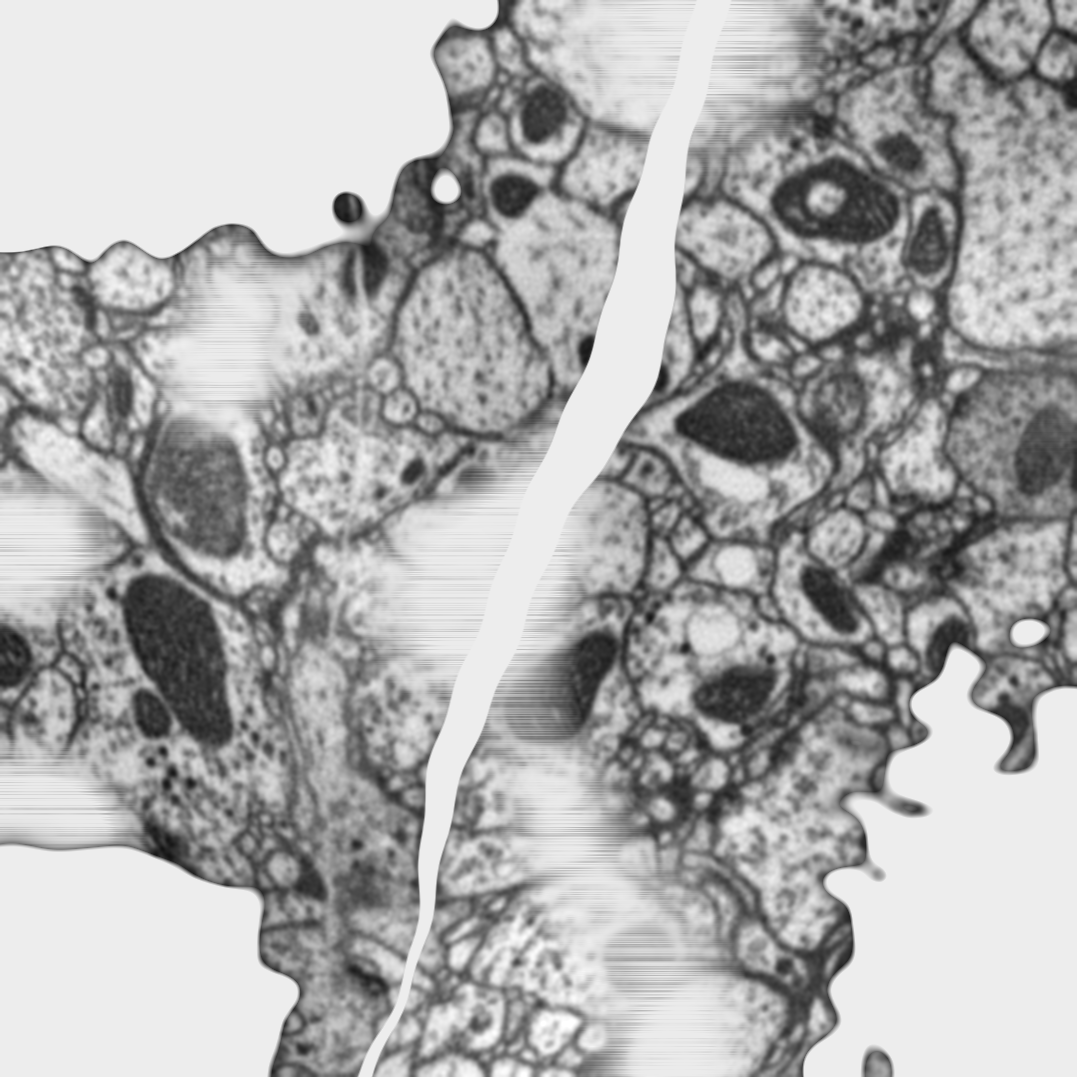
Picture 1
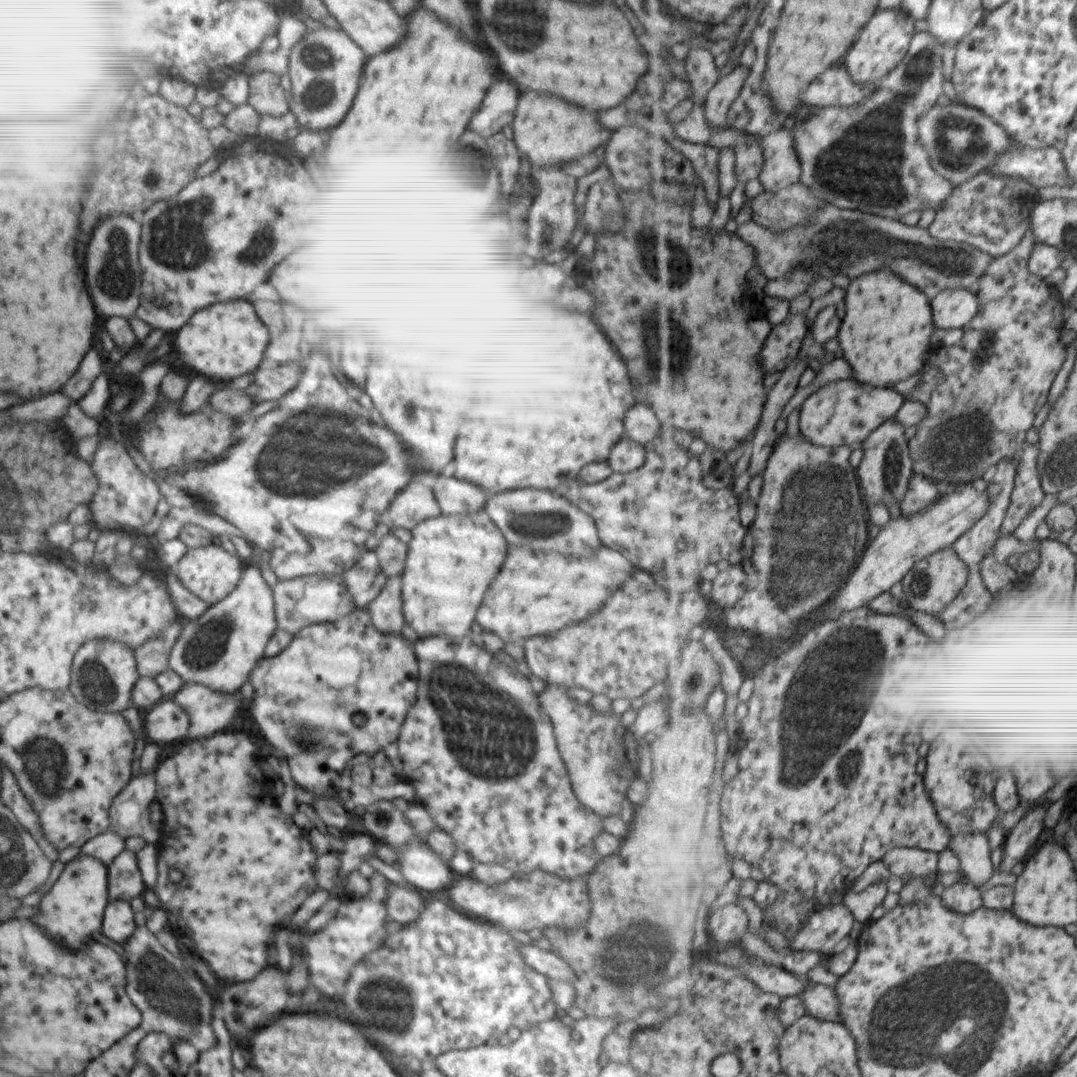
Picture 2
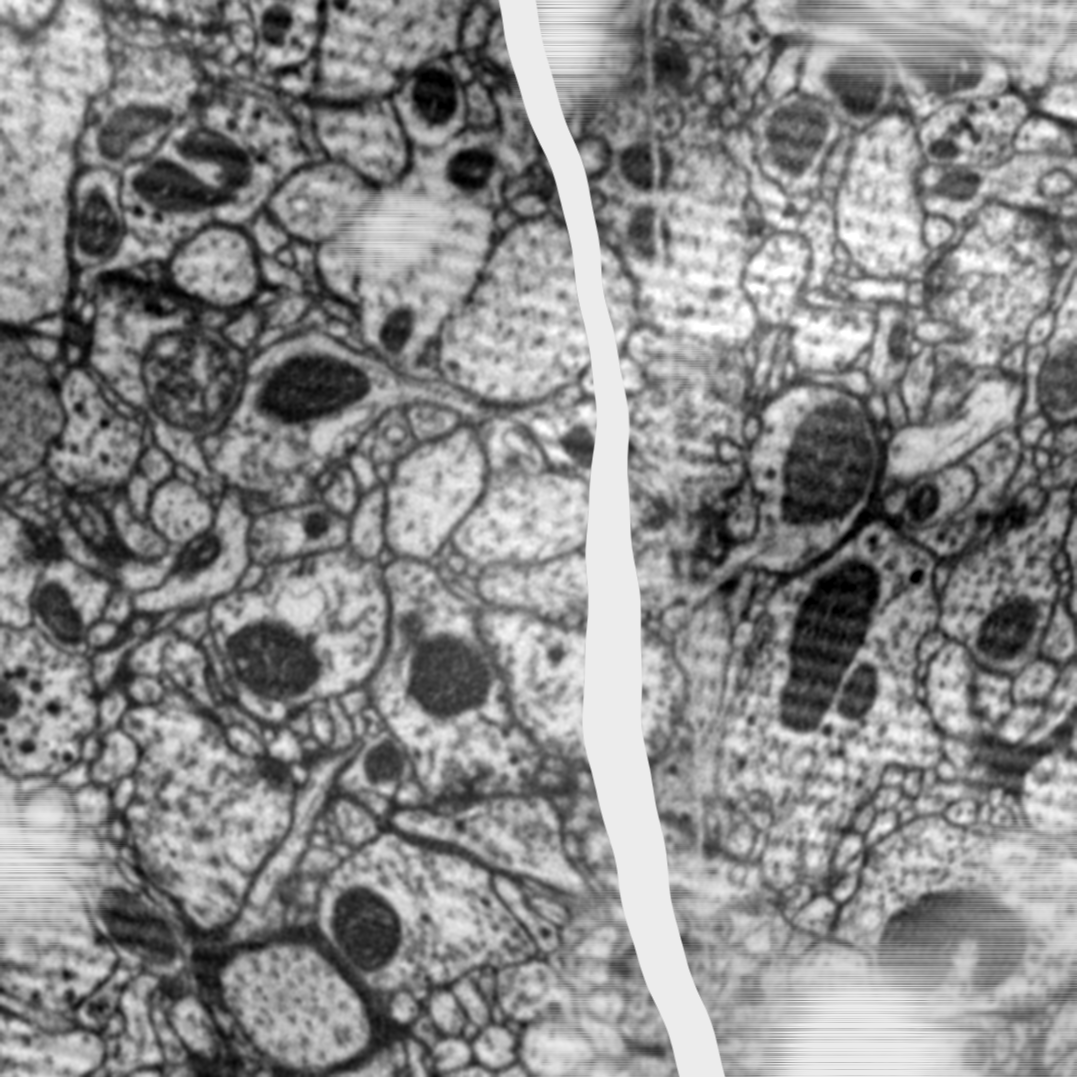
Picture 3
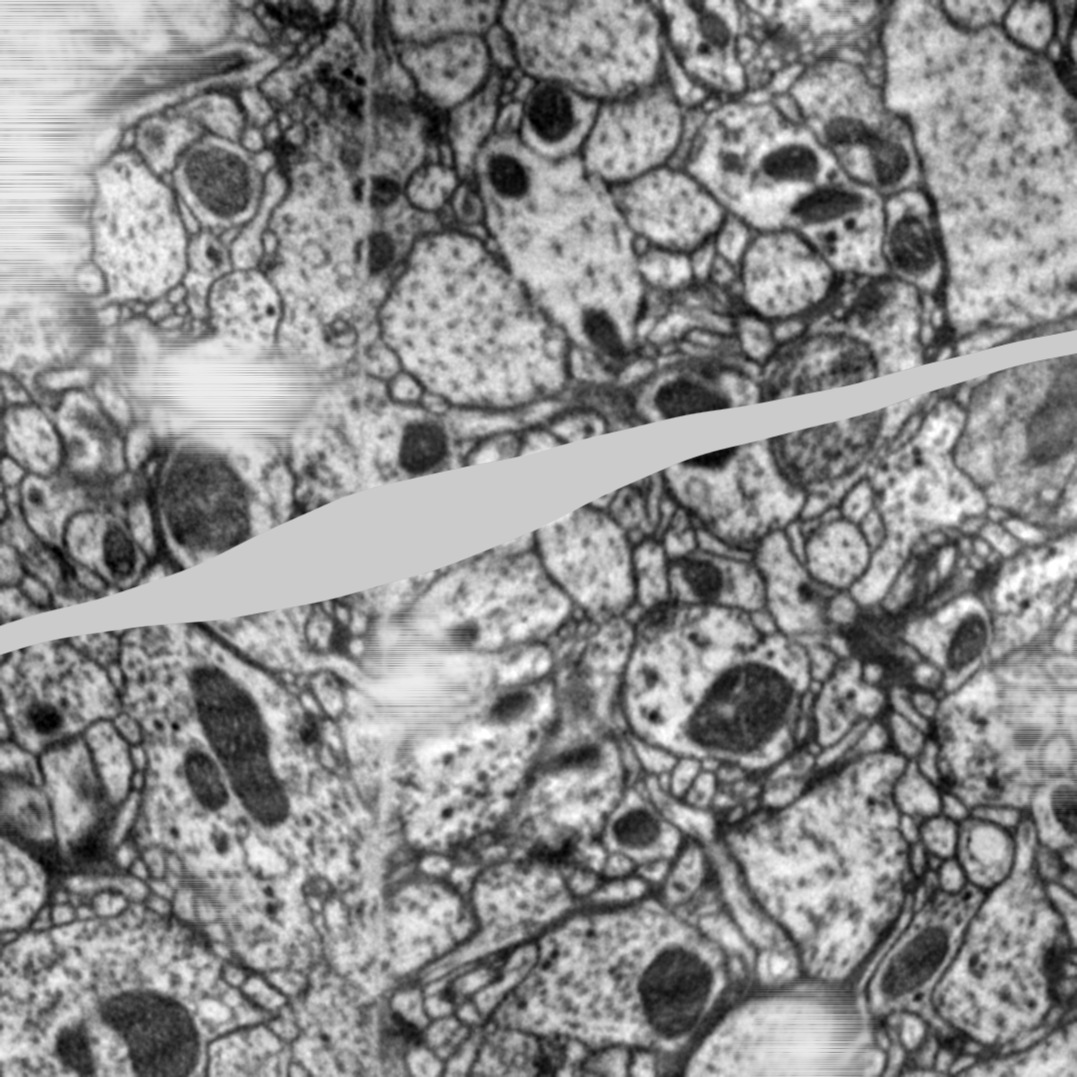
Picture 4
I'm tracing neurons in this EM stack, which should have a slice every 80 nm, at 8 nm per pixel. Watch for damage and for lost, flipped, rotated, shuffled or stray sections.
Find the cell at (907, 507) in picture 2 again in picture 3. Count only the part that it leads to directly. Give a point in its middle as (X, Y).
(917, 384)

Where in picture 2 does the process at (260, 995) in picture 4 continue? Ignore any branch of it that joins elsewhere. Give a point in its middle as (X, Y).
(821, 1001)

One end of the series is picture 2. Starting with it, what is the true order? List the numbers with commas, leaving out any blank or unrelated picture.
2, 1, 3, 4

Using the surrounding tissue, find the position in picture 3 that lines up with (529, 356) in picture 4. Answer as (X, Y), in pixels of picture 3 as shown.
(478, 341)

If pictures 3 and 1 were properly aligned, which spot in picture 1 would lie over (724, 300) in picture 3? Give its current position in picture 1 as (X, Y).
(299, 328)

